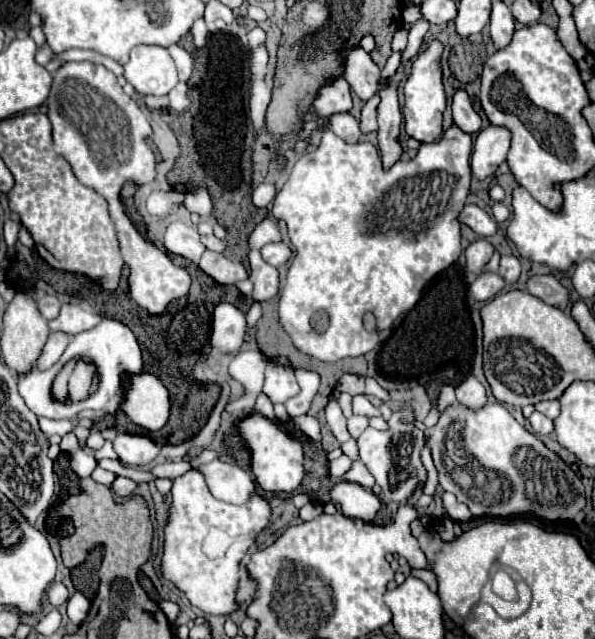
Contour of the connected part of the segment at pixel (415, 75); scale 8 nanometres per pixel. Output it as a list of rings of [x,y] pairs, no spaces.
[[[434,40],[434,50],[420,52],[412,60],[410,76],[404,82],[404,128],[406,134],[420,140],[420,142],[436,142],[440,140],[444,128],[442,128],[442,118],[446,110],[446,94],[442,86],[442,66],[440,66],[440,56],[444,52],[444,44],[440,40]]]

